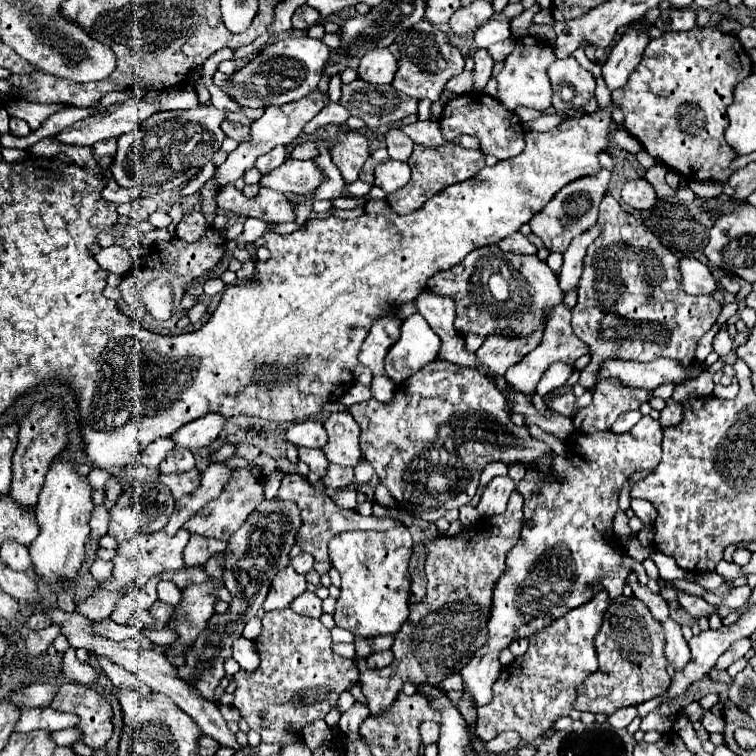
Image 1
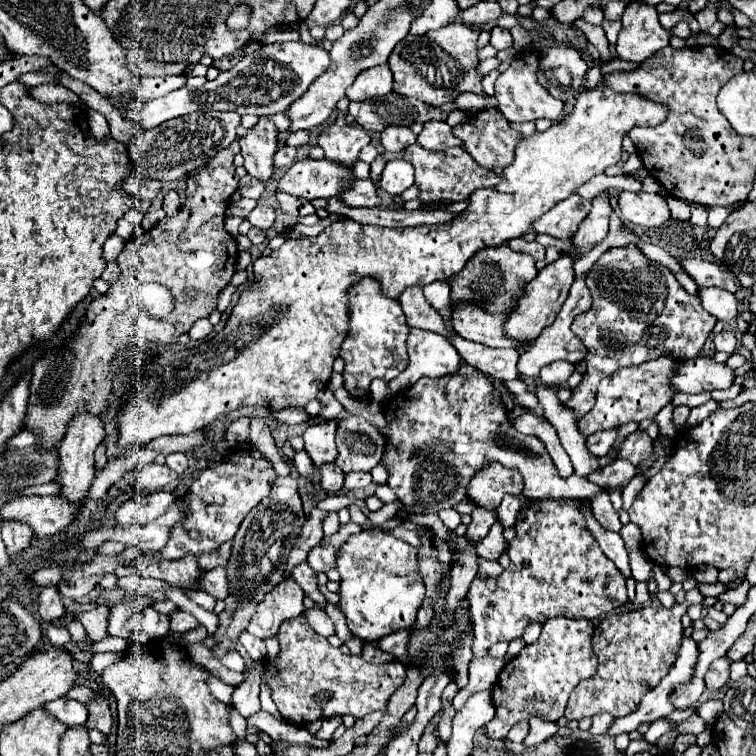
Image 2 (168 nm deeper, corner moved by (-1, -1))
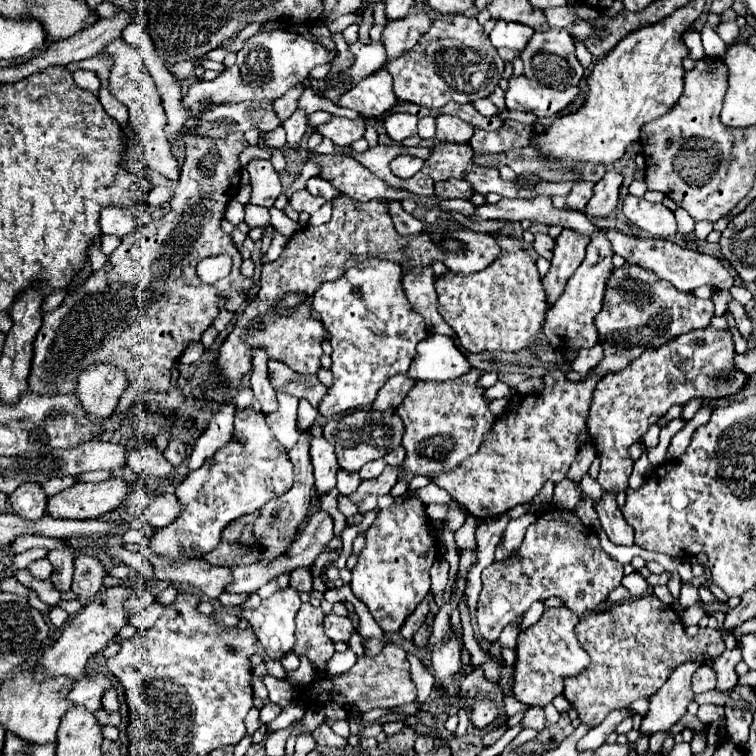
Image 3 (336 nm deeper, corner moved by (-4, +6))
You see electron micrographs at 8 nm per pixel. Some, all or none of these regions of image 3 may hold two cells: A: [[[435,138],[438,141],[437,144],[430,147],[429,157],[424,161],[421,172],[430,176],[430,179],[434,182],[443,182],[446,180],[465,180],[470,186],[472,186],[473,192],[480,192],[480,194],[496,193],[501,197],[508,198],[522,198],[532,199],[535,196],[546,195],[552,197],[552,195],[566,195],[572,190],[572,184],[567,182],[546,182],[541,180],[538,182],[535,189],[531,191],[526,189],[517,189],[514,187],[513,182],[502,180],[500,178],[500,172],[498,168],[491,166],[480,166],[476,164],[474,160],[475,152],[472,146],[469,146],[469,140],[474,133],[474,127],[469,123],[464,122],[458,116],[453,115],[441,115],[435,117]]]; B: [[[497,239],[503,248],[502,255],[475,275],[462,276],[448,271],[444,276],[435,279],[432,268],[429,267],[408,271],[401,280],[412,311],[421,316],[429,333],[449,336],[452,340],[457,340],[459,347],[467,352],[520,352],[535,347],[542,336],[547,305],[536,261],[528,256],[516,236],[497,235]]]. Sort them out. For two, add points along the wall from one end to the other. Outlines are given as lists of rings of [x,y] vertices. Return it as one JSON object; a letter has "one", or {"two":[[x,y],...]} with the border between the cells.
{"A":{"two":[[438,143],[440,141],[468,143]]},"B":{"two":[[435,279],[437,311],[453,330],[457,339]]}}

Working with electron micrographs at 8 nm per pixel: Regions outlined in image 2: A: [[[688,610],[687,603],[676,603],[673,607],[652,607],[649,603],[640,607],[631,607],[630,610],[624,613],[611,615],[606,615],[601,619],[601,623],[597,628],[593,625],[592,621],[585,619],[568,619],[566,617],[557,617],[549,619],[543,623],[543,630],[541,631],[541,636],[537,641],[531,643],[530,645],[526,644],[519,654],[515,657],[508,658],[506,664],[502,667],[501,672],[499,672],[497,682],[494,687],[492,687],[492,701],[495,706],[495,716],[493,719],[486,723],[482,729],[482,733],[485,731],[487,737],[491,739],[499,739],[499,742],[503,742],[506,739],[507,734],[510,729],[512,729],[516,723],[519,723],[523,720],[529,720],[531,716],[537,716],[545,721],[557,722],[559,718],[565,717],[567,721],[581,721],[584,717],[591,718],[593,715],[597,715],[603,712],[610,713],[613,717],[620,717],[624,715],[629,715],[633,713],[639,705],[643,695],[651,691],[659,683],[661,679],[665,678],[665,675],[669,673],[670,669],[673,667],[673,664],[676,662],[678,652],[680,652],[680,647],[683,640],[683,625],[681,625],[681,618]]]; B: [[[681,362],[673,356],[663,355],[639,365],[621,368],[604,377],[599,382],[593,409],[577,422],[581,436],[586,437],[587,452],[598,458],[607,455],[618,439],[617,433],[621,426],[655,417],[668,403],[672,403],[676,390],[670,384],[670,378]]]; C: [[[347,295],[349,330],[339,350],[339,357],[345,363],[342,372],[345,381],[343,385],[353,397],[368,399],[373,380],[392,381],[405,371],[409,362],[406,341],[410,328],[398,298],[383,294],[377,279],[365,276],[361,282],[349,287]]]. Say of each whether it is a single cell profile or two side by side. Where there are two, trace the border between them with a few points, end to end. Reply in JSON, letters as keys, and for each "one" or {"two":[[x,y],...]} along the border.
{"A":{"two":[[595,627],[590,635],[590,645],[596,656],[596,670],[570,691],[564,714]]},"B":{"two":[[618,428],[593,432],[586,438]]},"C":"one"}

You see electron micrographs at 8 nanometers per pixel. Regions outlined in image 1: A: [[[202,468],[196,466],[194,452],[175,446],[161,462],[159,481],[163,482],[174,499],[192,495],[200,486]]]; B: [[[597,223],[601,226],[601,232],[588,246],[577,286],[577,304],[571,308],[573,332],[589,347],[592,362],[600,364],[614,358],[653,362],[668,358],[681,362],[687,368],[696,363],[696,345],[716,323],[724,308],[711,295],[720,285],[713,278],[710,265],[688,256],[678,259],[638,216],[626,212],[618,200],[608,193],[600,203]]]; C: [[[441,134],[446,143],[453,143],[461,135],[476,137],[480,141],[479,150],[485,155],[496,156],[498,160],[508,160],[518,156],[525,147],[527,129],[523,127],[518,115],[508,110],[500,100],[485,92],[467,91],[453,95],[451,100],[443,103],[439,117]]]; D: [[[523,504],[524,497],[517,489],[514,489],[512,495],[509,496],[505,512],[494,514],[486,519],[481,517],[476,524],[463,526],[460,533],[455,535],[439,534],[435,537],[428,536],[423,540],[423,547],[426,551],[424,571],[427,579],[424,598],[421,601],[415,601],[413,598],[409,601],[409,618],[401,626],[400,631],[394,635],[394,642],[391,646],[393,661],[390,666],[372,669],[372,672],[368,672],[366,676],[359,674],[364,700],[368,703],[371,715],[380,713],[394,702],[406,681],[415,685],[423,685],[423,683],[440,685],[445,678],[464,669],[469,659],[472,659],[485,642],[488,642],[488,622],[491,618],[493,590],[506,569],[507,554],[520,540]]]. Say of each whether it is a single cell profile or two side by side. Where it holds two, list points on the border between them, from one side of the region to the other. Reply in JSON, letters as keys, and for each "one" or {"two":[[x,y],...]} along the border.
{"A":{"two":[[197,467],[188,471],[172,472],[160,476]]},"B":{"two":[[679,259],[679,286],[690,294],[710,295]]},"C":"one","D":"one"}

